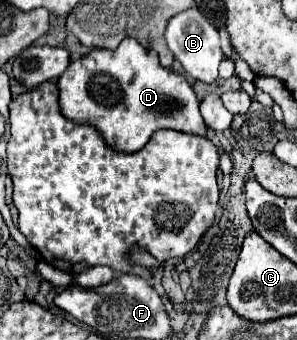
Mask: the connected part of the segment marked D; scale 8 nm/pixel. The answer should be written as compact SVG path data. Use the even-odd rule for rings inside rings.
M125 39L115 51L93 49L89 55L71 61L67 71L59 77L59 103L65 117L95 125L103 133L107 145L113 145L113 149L125 153L135 153L137 149L145 147L149 137L163 127L195 135L207 133L207 125L199 113L199 99L189 81L183 75L161 67L157 53L145 49L135 39Z

